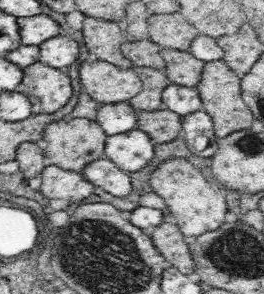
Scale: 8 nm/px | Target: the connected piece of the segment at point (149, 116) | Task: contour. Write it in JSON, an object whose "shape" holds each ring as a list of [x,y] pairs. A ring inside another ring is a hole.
{"shape":[[[164,107],[154,111],[138,111],[136,128],[146,132],[155,144],[165,144],[179,136],[181,117]]]}

